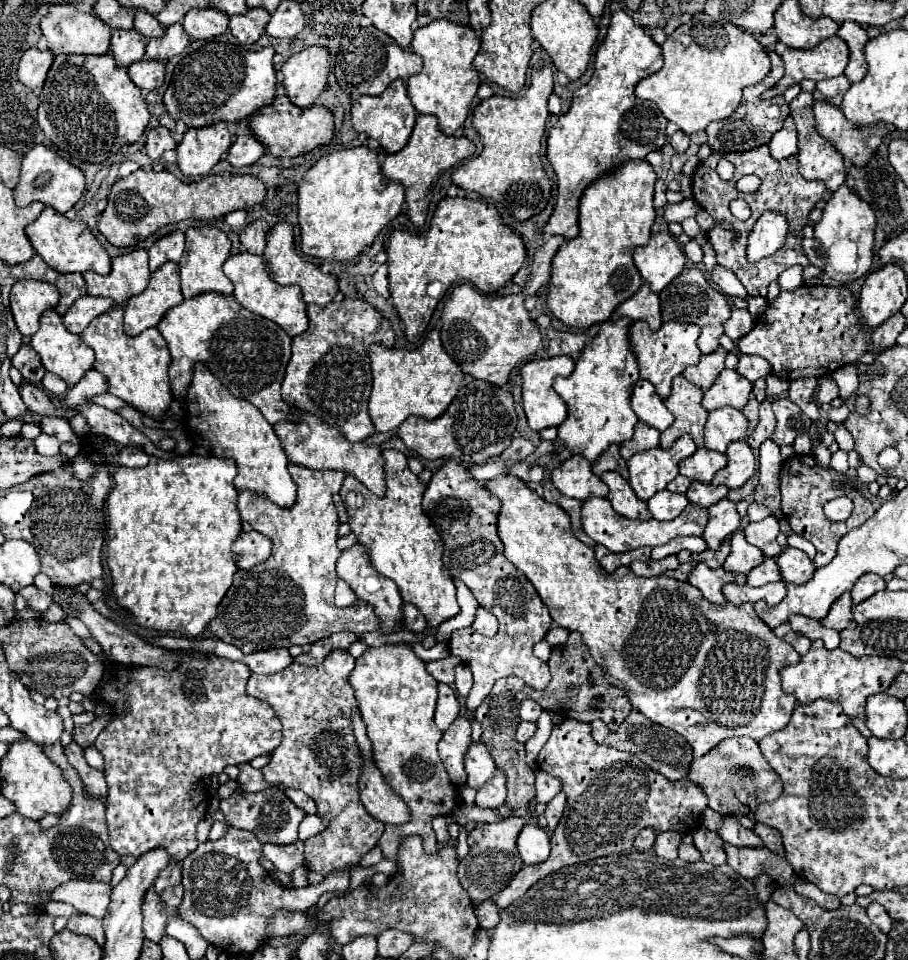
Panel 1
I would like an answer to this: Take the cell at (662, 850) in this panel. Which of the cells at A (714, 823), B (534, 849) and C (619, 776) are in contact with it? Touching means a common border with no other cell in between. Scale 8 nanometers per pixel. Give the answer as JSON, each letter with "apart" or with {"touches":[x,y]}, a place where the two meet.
{"A":"apart","B":"apart","C":{"touches":[670,830]}}

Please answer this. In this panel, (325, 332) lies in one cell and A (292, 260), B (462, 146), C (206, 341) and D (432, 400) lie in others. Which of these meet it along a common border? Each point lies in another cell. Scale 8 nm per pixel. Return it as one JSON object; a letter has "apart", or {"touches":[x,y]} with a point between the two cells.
{"A":{"touches":[319,304]},"B":"apart","C":{"touches":[284,375]},"D":{"touches":[372,379]}}

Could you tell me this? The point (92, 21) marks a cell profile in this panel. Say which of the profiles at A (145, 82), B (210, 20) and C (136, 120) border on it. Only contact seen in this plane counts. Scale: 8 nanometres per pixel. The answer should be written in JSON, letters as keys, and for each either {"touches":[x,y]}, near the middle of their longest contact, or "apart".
{"A":"apart","B":"apart","C":{"touches":[82,53]}}

